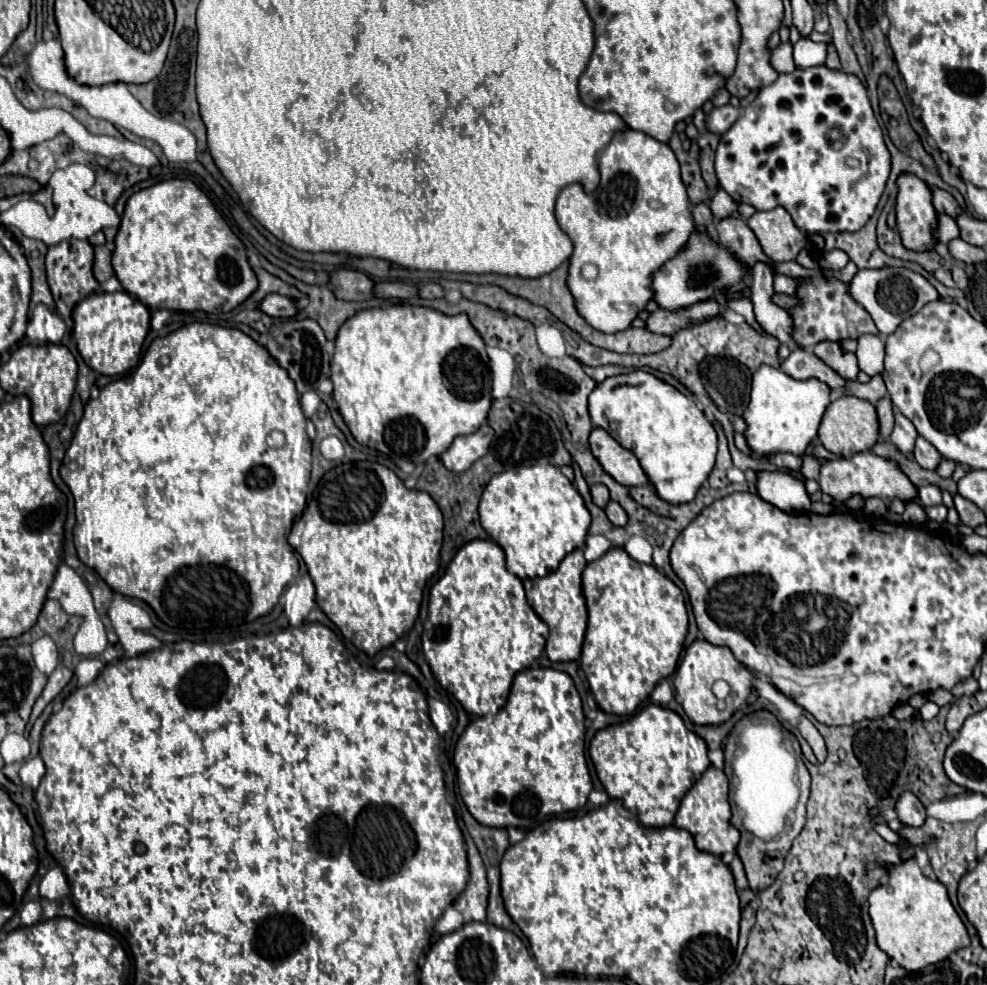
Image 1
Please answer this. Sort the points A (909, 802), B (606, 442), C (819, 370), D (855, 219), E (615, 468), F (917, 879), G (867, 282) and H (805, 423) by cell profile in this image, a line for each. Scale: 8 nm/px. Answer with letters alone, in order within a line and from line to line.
A
B E
C
D
F
G
H

